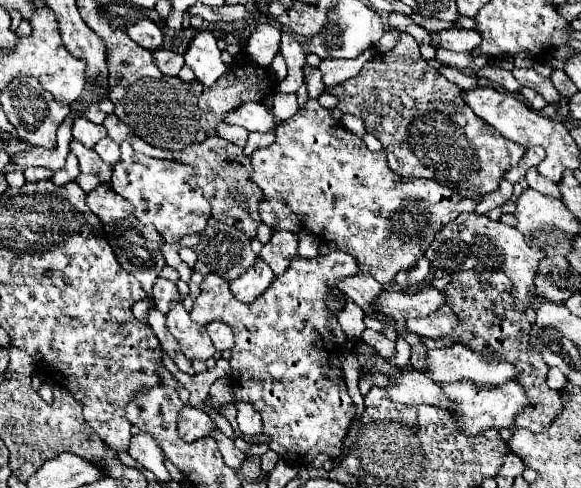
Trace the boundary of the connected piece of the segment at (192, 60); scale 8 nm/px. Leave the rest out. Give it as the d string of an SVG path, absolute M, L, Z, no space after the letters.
M199 30L185 52L185 64L195 72L203 86L213 86L227 70L221 60L221 50L211 32Z

